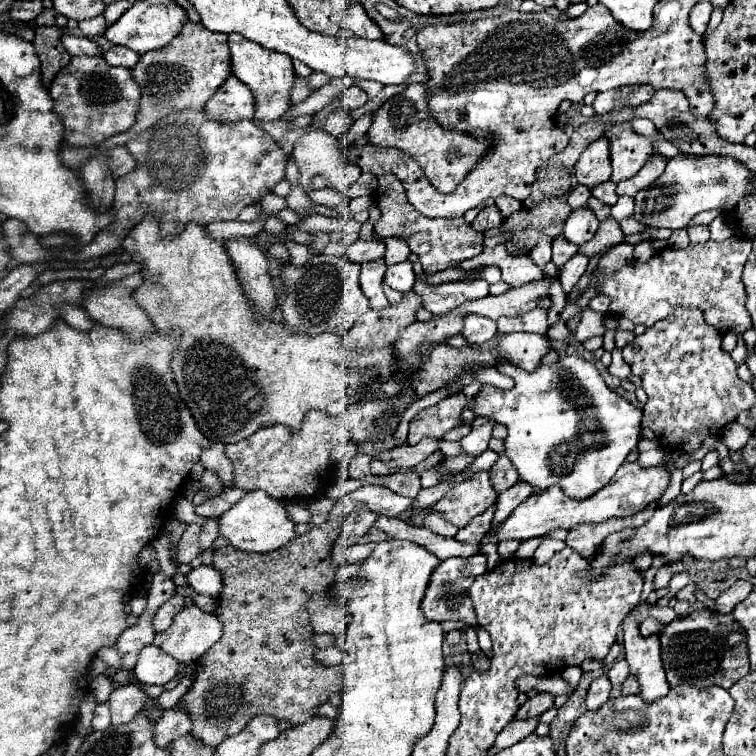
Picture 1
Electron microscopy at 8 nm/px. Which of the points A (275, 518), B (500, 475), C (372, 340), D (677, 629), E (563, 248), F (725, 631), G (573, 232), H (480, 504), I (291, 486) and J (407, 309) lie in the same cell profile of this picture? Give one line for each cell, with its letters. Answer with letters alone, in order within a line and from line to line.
A
B
C J
D F
E
G
H
I

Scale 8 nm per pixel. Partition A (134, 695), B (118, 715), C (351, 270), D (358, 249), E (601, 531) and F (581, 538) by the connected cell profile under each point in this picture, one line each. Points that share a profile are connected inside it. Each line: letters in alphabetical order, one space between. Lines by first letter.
A B
C
D
E F

